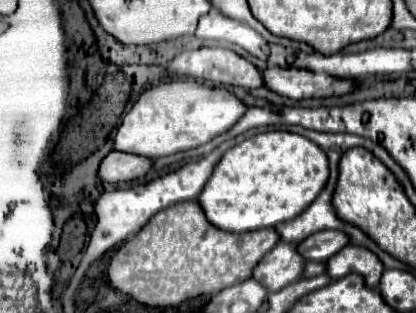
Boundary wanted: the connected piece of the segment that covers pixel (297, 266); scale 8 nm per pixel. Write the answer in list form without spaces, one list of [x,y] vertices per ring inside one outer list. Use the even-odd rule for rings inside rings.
[[[278,242],[254,268],[252,278],[258,280],[268,292],[296,282],[304,270],[304,260],[296,254],[294,244]]]

